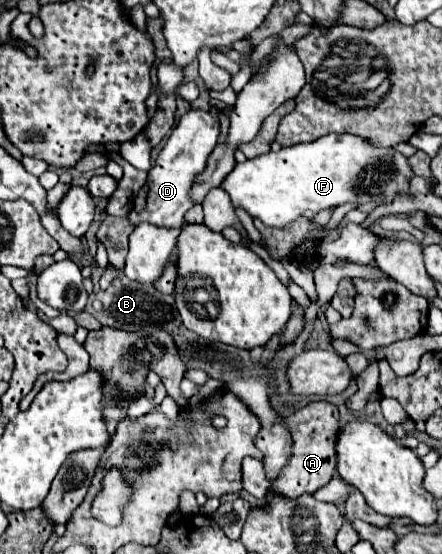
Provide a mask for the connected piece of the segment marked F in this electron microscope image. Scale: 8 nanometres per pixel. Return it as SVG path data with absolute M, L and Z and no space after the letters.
M326 134L314 142L284 146L280 152L238 162L222 186L234 206L242 206L250 216L260 218L270 228L286 228L306 210L320 212L348 202L380 202L388 206L396 196L412 198L412 178L414 172L408 158L396 148L376 146L368 138L354 134Z

